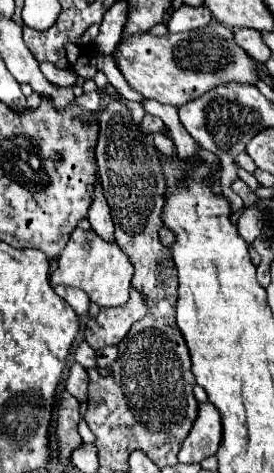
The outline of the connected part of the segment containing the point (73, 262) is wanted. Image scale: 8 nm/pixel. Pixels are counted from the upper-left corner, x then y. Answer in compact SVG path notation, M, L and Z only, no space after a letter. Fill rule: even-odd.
M76 227L70 233L66 247L62 249L58 269L52 273L50 283L78 287L90 297L92 303L100 307L120 307L128 301L132 273L134 267L130 265L128 257L122 253L122 249L118 249L116 243L104 241L94 231L82 231L80 227Z

